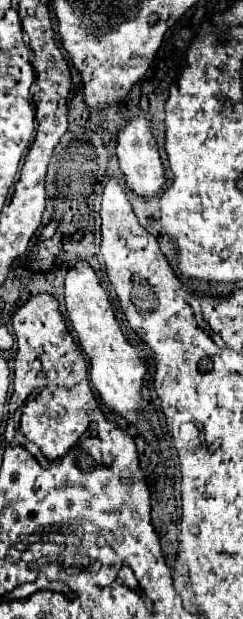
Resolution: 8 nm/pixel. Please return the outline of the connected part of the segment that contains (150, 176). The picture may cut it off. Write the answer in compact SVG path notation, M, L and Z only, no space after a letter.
M144 116L132 118L126 128L118 132L118 146L116 146L116 156L118 156L118 166L124 174L124 184L140 198L152 198L156 196L162 186L166 184L166 168L162 166L158 146L154 140L154 134L150 130L150 120Z

